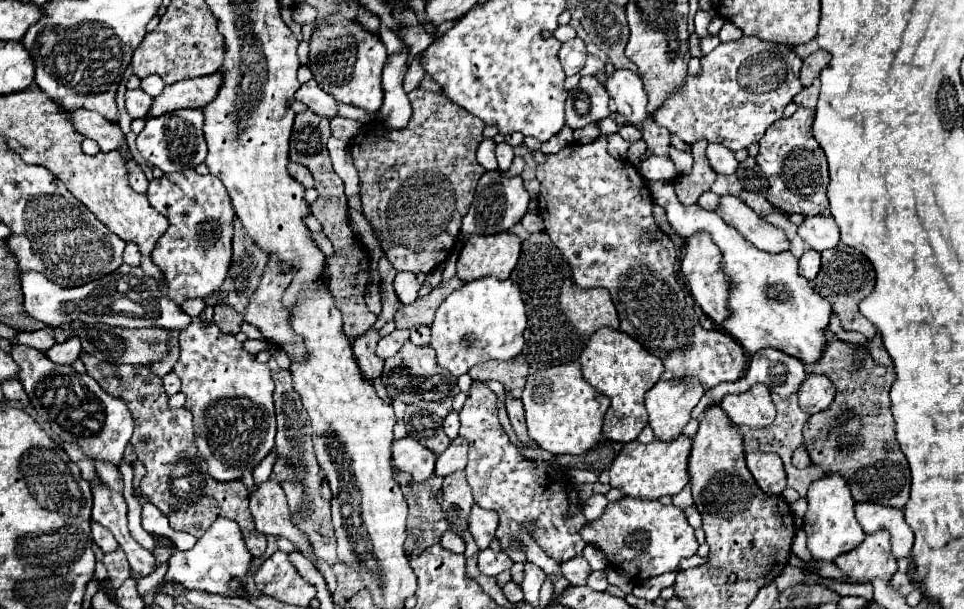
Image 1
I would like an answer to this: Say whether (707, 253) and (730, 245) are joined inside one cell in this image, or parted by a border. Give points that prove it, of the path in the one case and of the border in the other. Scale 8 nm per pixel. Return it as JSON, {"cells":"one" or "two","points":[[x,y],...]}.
{"cells":"two","points":[[685,241],[693,238],[693,235],[701,231],[710,234],[710,238],[713,238],[718,250],[722,251],[722,272],[725,272],[728,276]]}

